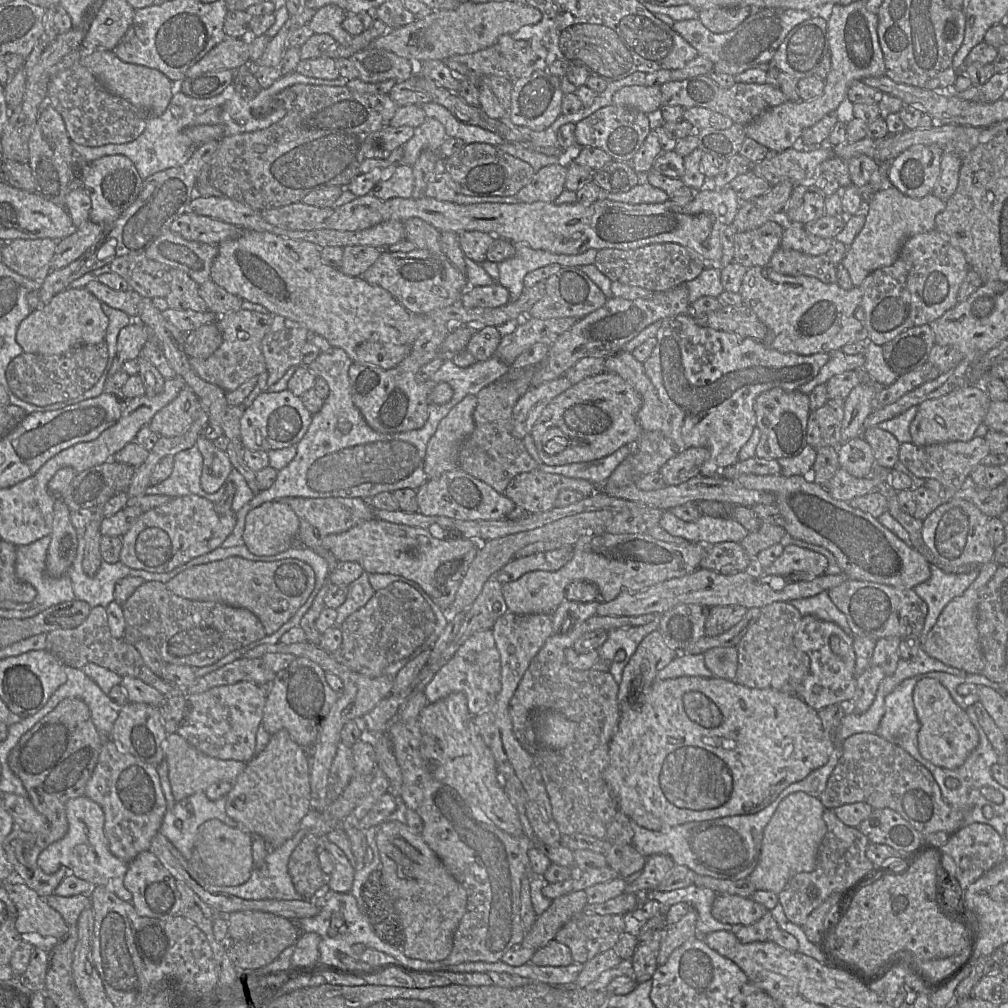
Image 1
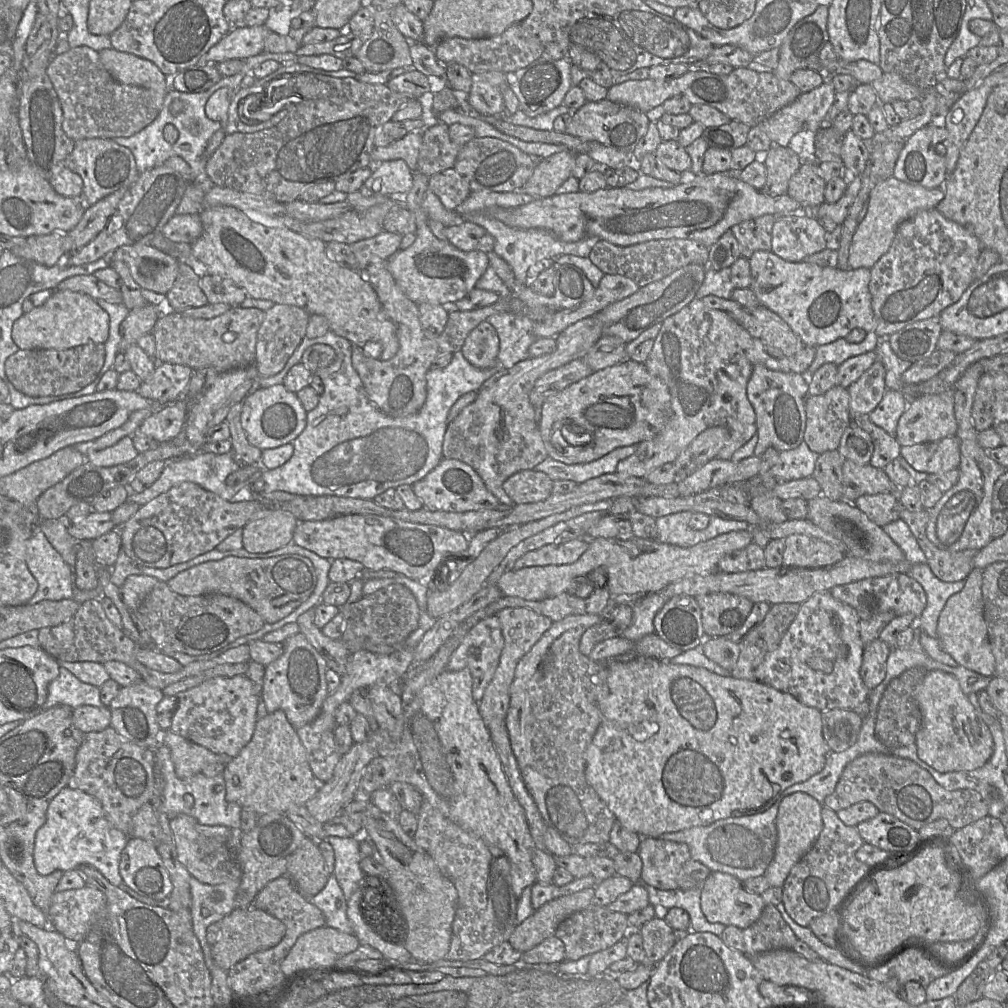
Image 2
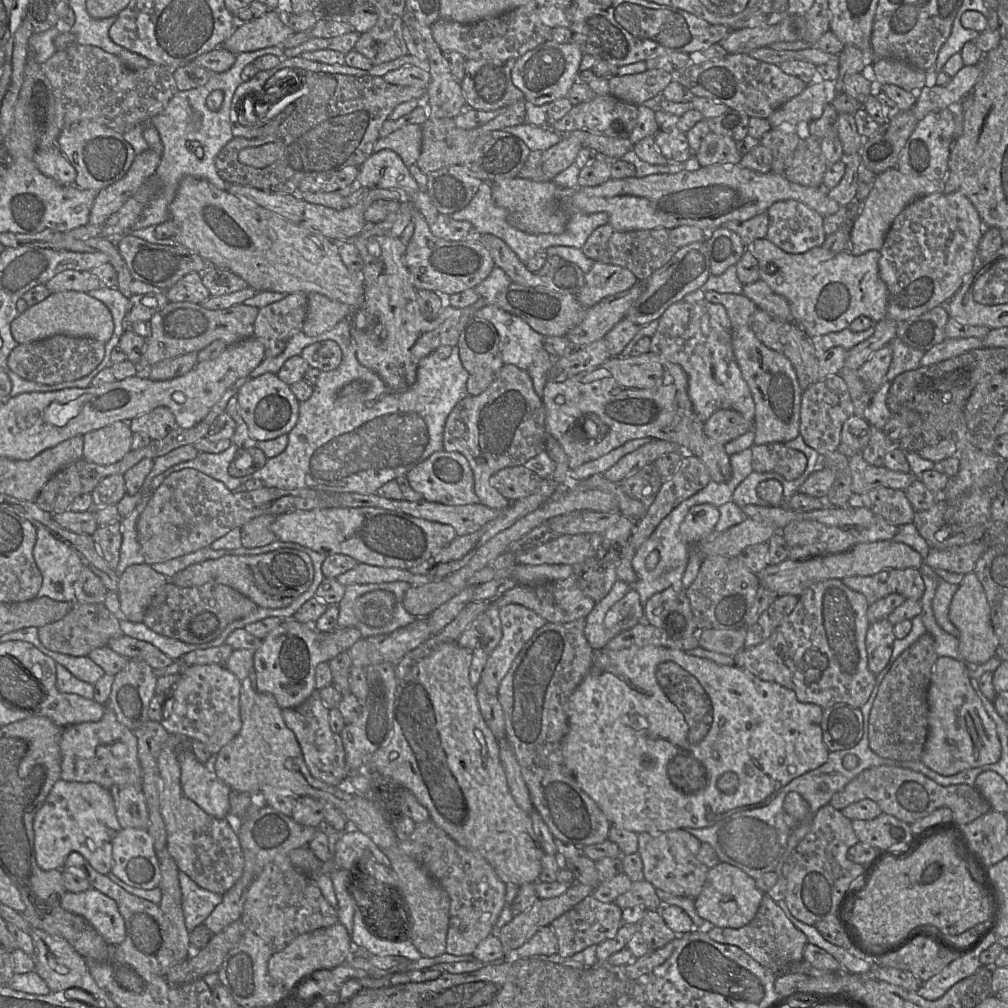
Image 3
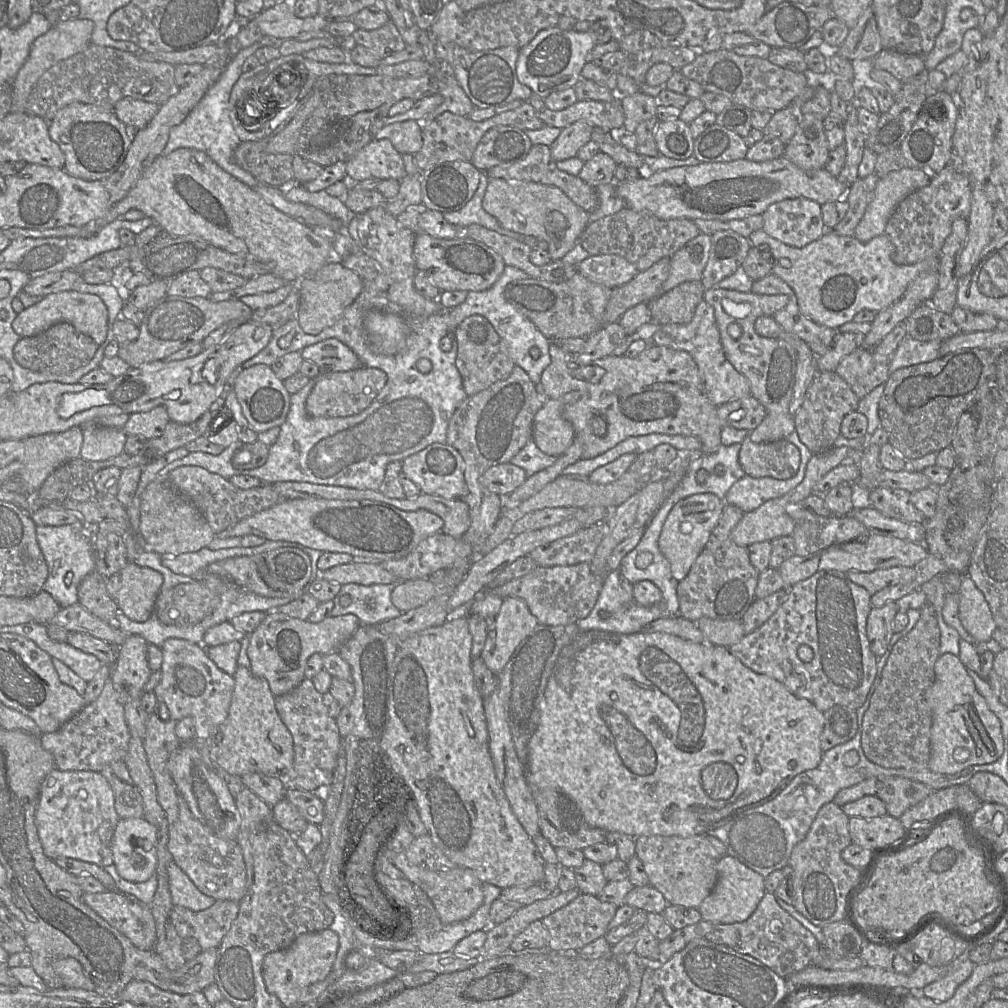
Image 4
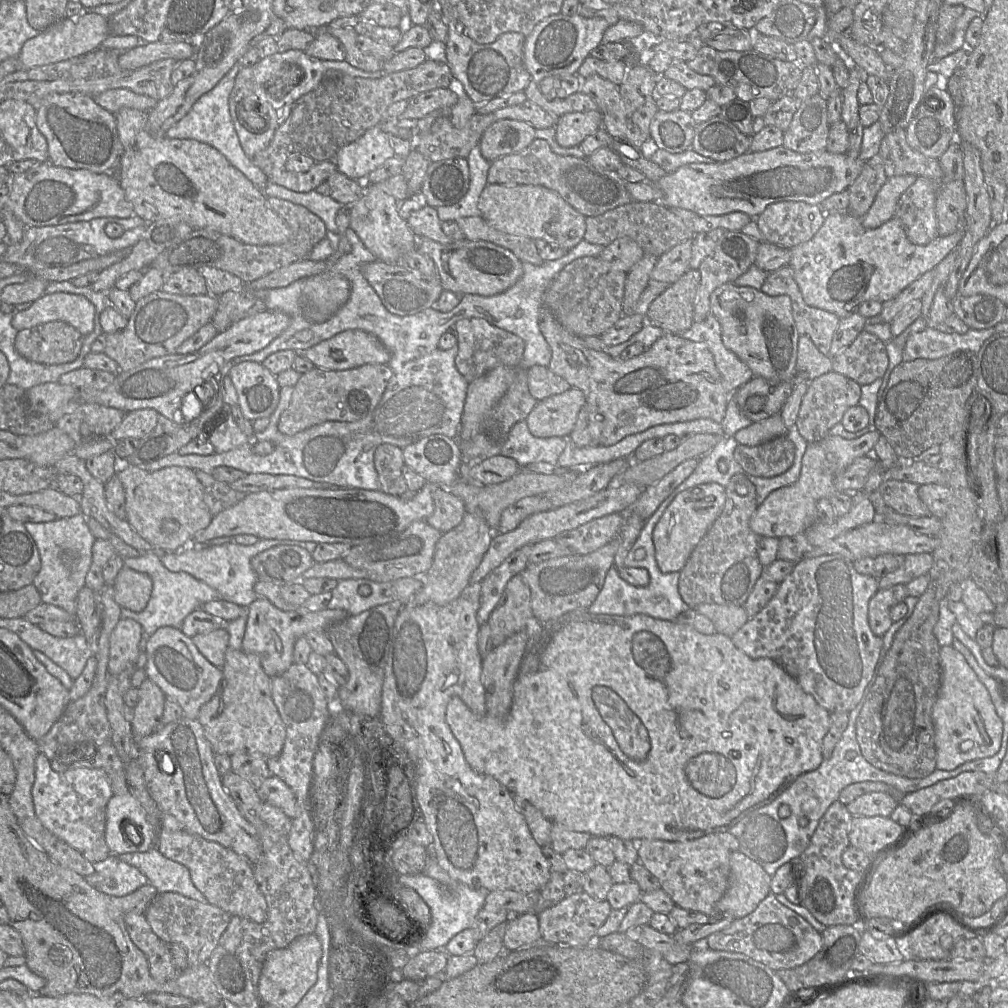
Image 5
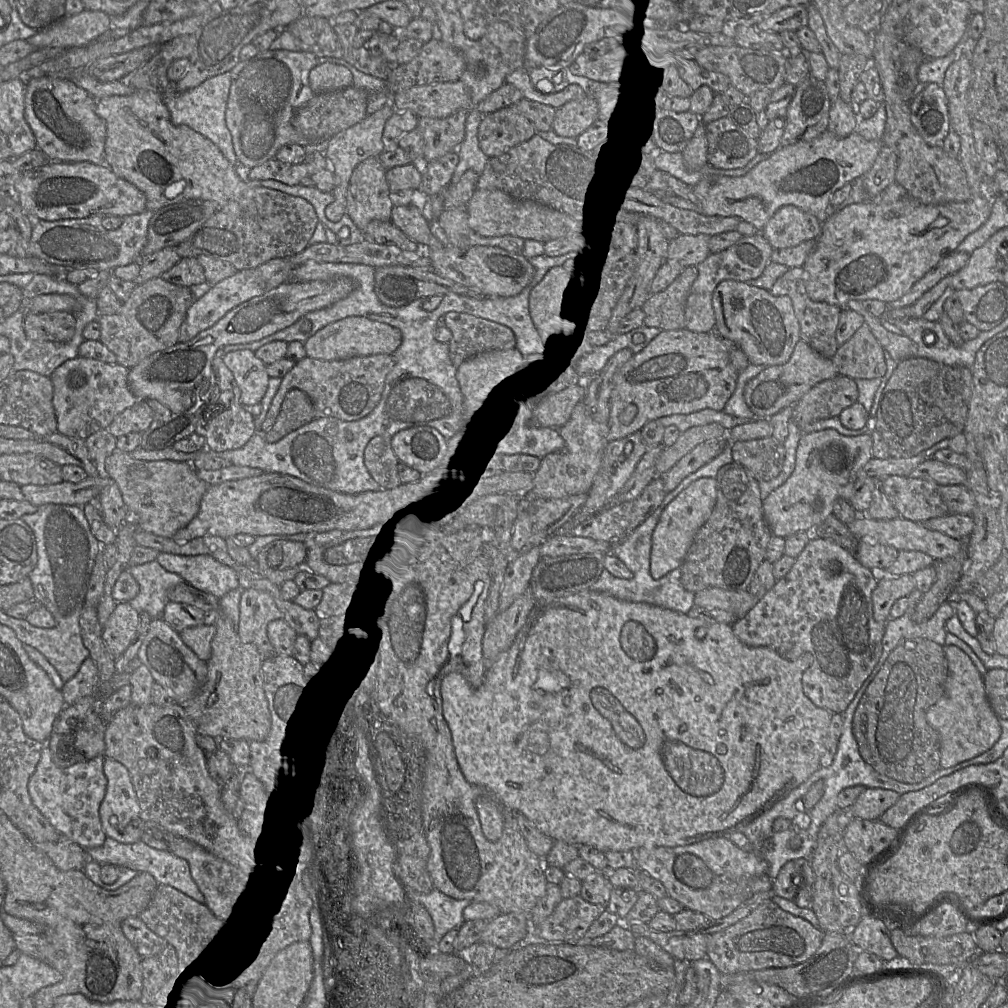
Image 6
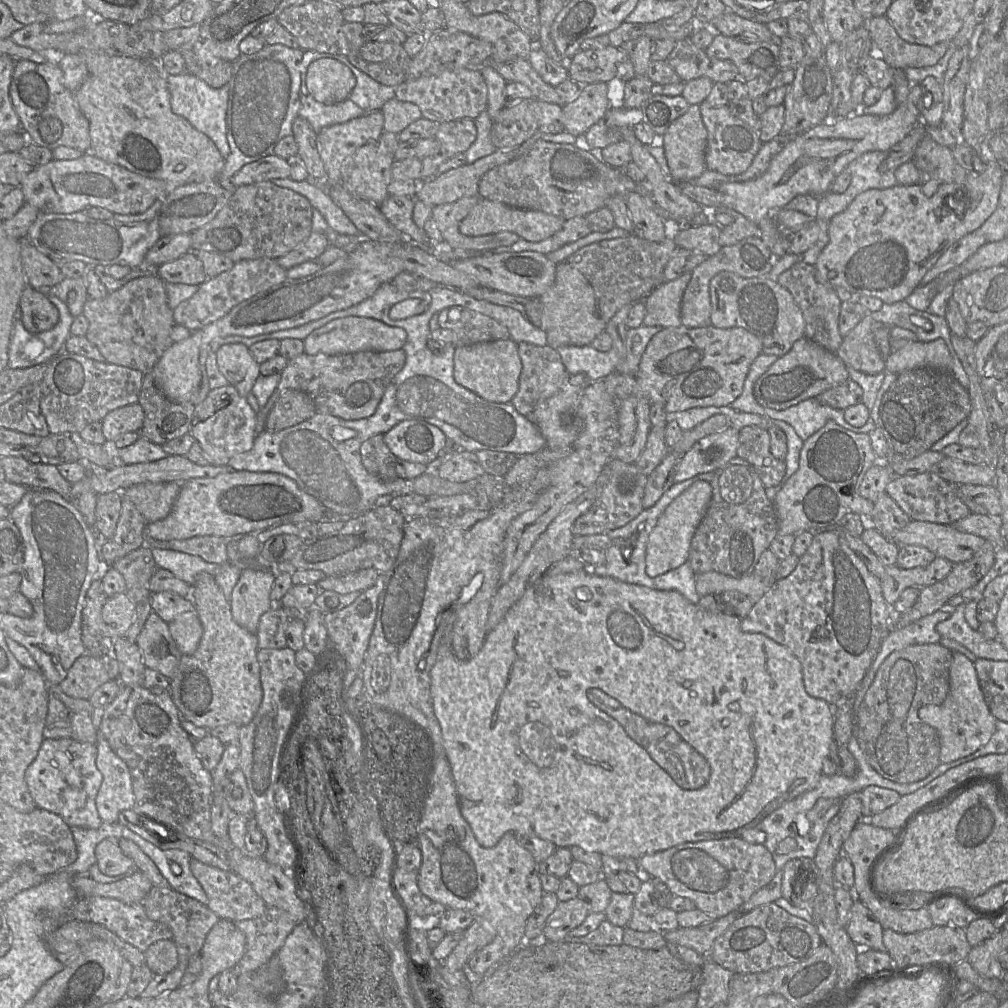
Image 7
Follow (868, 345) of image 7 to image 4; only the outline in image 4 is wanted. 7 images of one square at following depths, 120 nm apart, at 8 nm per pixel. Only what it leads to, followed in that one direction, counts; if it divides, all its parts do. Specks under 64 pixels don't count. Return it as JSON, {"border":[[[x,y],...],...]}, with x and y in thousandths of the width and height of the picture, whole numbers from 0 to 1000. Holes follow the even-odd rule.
{"border":[[[850,344],[832,359],[828,369],[854,396],[873,381],[878,381],[881,366],[882,359],[870,358],[866,347]]]}

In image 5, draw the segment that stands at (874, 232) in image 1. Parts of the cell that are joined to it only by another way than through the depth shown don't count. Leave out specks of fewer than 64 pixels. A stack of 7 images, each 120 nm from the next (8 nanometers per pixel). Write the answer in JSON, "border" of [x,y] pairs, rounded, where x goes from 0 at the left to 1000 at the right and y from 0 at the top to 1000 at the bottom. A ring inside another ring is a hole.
{"border":[[[908,174],[882,176],[855,217],[856,224],[861,227],[867,227],[885,217],[888,214],[893,195],[909,181],[910,177]]]}

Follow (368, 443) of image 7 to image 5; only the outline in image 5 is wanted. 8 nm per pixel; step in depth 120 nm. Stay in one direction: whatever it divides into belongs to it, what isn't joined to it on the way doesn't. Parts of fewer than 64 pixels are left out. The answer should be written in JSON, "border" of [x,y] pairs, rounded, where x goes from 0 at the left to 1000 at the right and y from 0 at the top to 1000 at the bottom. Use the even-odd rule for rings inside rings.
{"border":[[[378,440],[371,448],[371,462],[377,486],[388,491],[403,491],[405,484],[399,472],[399,445],[389,440]]]}

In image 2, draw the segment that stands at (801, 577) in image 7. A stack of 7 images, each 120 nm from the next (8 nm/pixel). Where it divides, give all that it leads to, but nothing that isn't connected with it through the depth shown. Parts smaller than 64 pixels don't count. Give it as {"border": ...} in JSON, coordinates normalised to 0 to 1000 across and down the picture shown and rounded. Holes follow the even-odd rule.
{"border":[[[823,586],[807,589],[795,599],[790,613],[779,627],[773,641],[761,648],[757,656],[749,663],[750,675],[773,686],[783,688],[794,697],[809,701],[813,705],[833,702],[851,705],[855,711],[858,710],[861,707],[860,693],[863,685],[853,670],[857,639],[853,631],[852,616],[853,613],[849,605],[828,594]],[[810,651],[822,654],[826,658],[826,664],[823,668],[807,665],[802,661],[801,655]]]}

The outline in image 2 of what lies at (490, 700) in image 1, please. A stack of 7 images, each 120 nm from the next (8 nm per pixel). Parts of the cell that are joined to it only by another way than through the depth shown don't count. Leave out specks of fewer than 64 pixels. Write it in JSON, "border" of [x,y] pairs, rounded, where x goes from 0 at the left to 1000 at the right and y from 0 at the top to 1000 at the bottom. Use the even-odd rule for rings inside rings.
{"border":[[[492,610],[482,612],[462,629],[446,651],[441,665],[456,666],[461,663],[465,664],[468,672],[468,690],[475,697],[491,669],[499,642],[500,634],[494,612]]]}

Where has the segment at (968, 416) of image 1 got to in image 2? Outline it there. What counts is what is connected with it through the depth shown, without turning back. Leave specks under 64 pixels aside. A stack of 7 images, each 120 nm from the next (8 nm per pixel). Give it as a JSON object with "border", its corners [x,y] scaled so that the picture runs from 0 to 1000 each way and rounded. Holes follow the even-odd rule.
{"border":[[[945,388],[916,392],[903,398],[891,418],[888,435],[894,442],[948,433]]]}

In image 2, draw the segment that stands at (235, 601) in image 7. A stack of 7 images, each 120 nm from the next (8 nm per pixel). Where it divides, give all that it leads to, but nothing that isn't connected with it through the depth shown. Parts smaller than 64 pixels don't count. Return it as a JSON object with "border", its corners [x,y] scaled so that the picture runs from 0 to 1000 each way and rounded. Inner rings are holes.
{"border":[[[299,627],[285,633],[280,640],[280,650],[263,662],[259,691],[265,707],[280,704],[287,717],[296,723],[315,711],[326,689],[322,674],[324,659]]]}

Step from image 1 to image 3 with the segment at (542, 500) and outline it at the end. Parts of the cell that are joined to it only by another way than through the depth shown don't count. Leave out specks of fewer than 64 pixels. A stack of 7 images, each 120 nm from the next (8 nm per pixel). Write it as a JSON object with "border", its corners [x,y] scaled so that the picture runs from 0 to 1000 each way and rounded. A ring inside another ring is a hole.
{"border":[[[521,462],[499,464],[486,474],[486,480],[506,498],[529,490],[537,478],[538,474]]]}

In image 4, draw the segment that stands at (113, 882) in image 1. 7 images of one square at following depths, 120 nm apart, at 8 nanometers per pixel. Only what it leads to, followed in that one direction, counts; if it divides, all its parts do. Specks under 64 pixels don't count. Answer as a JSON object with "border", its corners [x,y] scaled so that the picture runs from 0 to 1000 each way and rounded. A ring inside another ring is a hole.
{"border":[[[55,762],[44,773],[41,783],[40,783],[38,801],[37,801],[36,809],[35,809],[35,818],[36,818],[36,822],[38,825],[39,832],[43,840],[43,844],[49,852],[55,853],[58,850],[73,851],[73,852],[77,852],[80,854],[93,856],[101,861],[112,857],[110,834],[111,834],[111,830],[112,830],[113,824],[115,822],[115,819],[118,813],[119,812],[113,800],[112,785],[108,777],[100,769],[100,767],[92,766],[92,765],[61,765],[58,762]]]}

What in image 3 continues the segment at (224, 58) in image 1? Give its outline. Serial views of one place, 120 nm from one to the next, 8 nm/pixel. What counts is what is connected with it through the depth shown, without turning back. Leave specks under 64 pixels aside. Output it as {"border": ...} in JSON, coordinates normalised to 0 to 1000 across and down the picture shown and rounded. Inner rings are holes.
{"border":[[[267,9],[259,17],[233,29],[220,47],[232,54],[250,52],[269,46],[279,46],[292,32],[277,17],[273,9]]]}

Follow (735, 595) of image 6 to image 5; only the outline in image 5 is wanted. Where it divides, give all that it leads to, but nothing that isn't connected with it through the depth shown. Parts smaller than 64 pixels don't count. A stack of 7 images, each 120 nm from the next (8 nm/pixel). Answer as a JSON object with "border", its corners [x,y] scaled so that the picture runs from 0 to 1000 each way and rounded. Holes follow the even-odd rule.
{"border":[[[696,599],[690,605],[704,614],[711,628],[726,632],[741,616],[738,601]]]}

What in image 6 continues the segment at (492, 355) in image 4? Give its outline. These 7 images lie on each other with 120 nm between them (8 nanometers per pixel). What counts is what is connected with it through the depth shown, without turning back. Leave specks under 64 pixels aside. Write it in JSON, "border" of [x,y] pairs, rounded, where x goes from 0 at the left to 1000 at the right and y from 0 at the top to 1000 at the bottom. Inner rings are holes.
{"border":[[[450,309],[442,311],[440,314],[441,324],[449,331],[445,339],[445,351],[452,364],[482,348],[512,345],[510,329],[499,321]]]}

